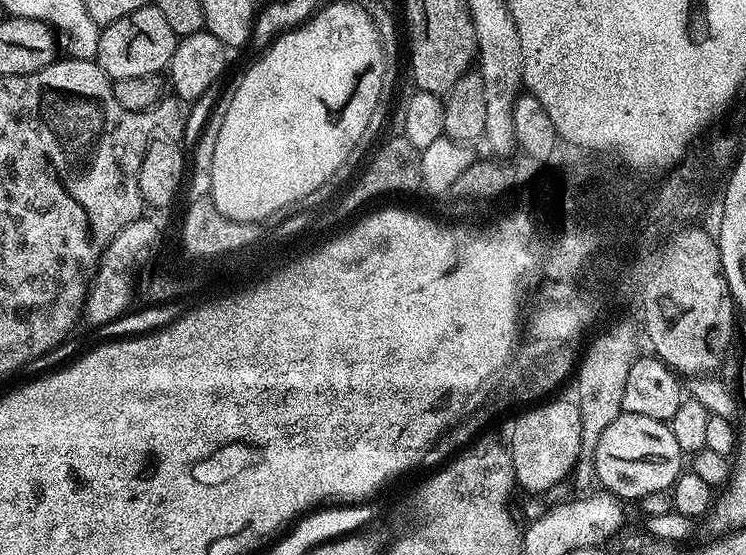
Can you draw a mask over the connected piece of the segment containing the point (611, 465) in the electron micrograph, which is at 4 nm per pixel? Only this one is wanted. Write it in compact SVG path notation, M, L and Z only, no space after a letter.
M623 411L603 431L594 454L599 487L621 501L638 502L646 494L668 492L682 473L682 453L665 421Z

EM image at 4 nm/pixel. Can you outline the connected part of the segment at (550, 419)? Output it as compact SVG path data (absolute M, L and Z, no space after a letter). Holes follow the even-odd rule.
M575 399L537 403L521 411L512 424L512 437L506 447L512 454L516 483L530 492L548 492L555 484L573 475L582 446L582 417ZM529 411L529 412L526 412Z

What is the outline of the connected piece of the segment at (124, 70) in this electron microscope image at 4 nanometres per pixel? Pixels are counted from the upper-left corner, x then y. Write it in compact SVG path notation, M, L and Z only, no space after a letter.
M149 2L142 10L126 14L126 18L118 18L118 22L103 25L95 63L111 81L155 77L163 68L165 71L171 65L177 43L178 37L174 30L170 30L162 10Z

